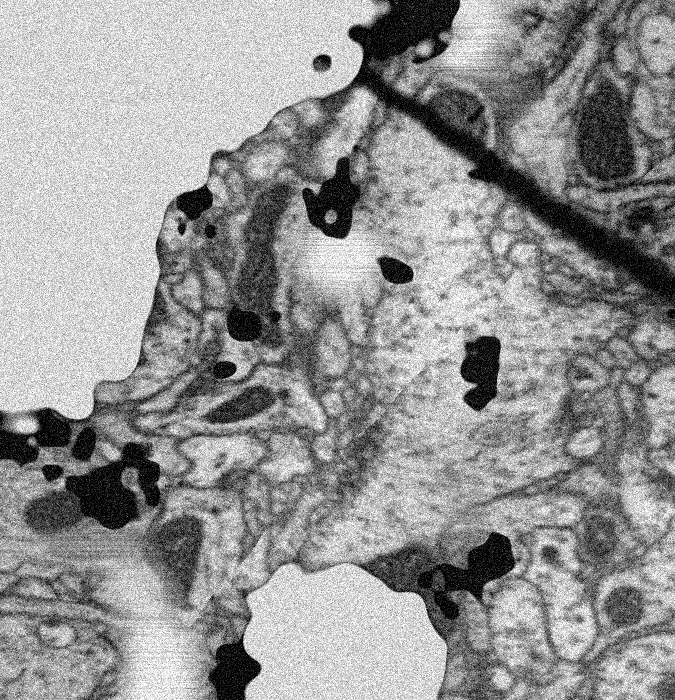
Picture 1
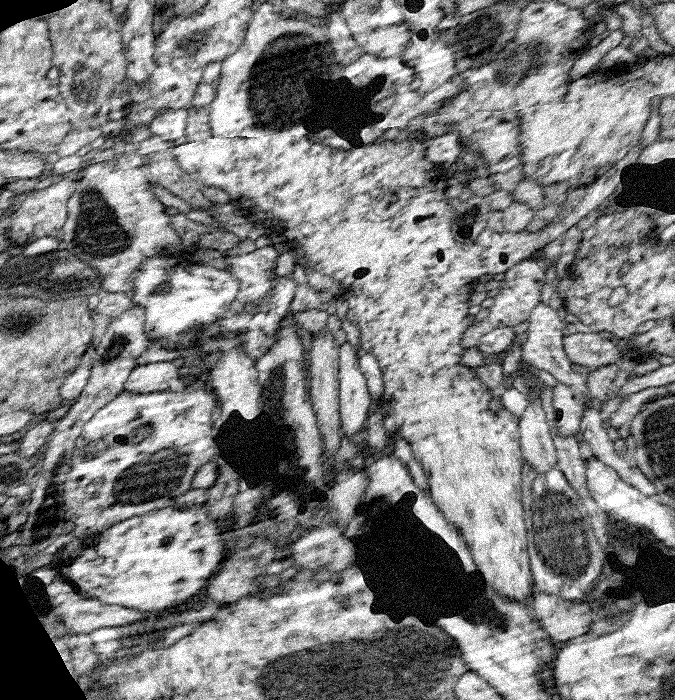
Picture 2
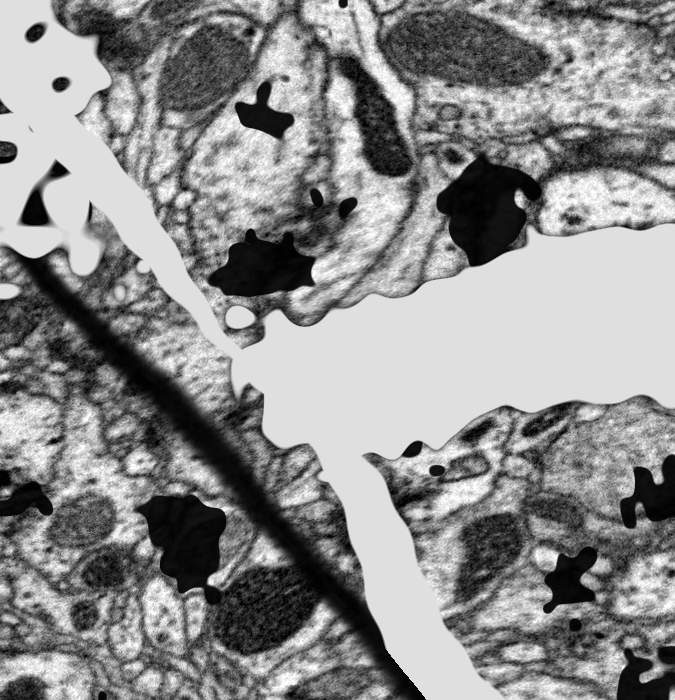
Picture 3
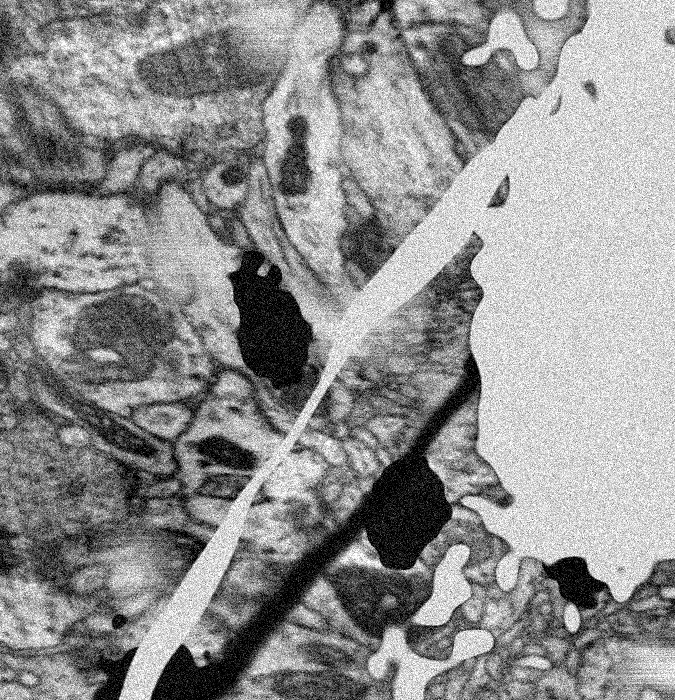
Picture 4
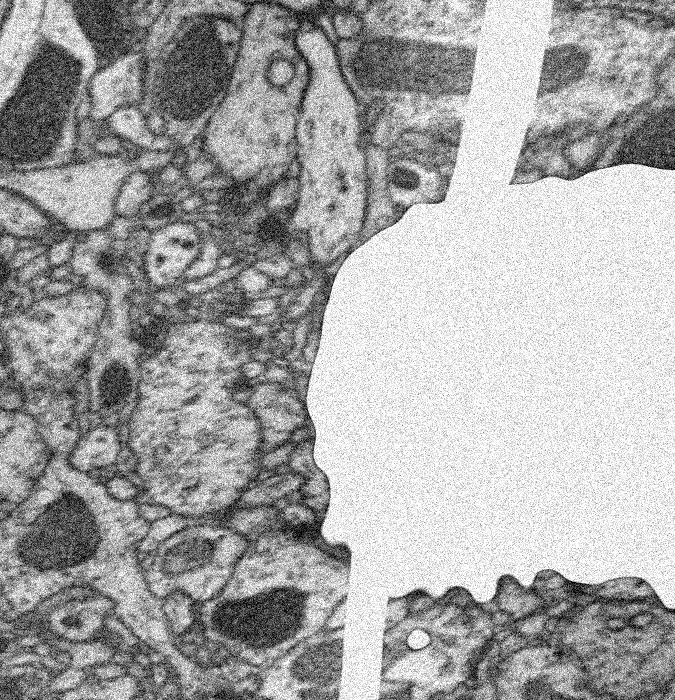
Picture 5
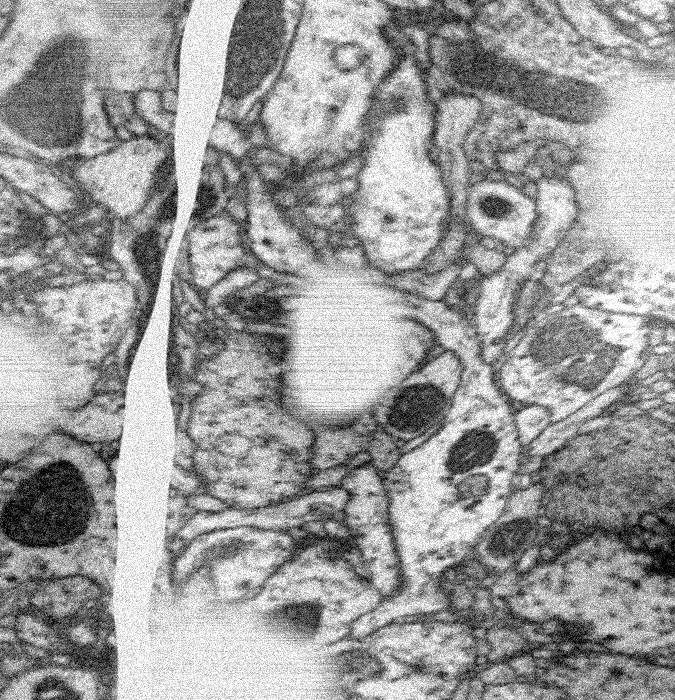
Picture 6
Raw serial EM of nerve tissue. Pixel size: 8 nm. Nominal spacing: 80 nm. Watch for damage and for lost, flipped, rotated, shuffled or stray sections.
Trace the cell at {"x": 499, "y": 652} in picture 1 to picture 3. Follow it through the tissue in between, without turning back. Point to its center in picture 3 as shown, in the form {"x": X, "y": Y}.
{"x": 162, "y": 620}

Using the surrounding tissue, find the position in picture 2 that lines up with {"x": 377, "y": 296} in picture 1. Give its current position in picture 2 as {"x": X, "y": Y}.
{"x": 370, "y": 362}

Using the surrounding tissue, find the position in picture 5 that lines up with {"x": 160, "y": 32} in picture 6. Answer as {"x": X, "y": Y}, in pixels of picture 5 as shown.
{"x": 146, "y": 57}

